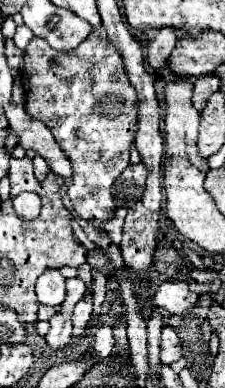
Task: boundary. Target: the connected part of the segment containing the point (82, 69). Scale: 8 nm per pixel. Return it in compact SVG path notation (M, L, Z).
M103 26L93 28L87 36L87 42L81 42L71 52L57 52L41 38L33 38L25 48L25 70L23 70L23 88L25 88L25 112L33 120L41 120L49 126L55 140L69 156L73 166L71 186L67 188L73 210L79 218L85 220L109 220L115 212L111 198L111 186L119 174L129 166L129 154L137 130L137 92L131 86L121 52L107 40Z

